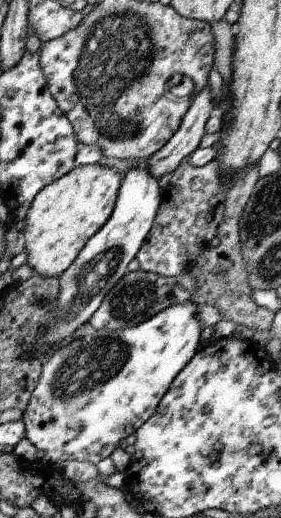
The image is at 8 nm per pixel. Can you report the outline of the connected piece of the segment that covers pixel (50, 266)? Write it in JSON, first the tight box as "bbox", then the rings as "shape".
{"bbox":[22,165,124,278],"shape":[[[100,165],[75,166],[64,177],[46,185],[34,197],[32,208],[26,213],[22,231],[27,266],[31,274],[46,278],[59,277],[69,268],[87,240],[110,218],[122,180],[124,174],[116,168]]]}

